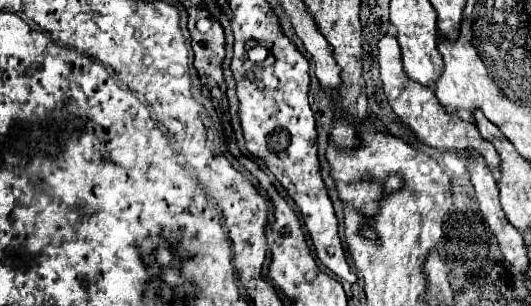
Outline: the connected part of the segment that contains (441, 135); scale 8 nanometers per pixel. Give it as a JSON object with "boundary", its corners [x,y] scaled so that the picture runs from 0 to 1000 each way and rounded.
{"boundary":[[[727,105],[716,131],[712,131],[712,203],[716,203],[716,255],[723,275],[723,307],[738,346],[738,359],[750,373],[750,386],[787,444],[791,464],[821,484],[821,490],[851,490],[859,503],[874,503],[881,484],[893,484],[908,503],[908,516],[915,523],[915,536],[934,556],[942,542],[942,510],[934,503],[930,477],[911,458],[896,418],[896,405],[889,392],[874,392],[863,373],[844,373],[844,359],[836,359],[825,333],[825,320],[817,314],[817,294],[810,294],[798,275],[787,275],[780,261],[772,261],[761,229],[757,229],[757,190],[753,190],[753,150],[746,137],[746,124]]]}

